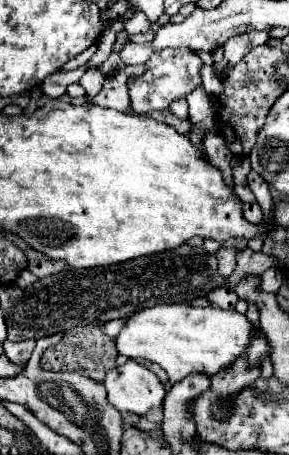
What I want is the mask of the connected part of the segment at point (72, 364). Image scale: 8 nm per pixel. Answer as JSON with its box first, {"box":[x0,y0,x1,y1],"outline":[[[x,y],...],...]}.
{"box":[41,324,119,382],"outline":[[[89,324],[89,326],[71,328],[71,332],[65,332],[63,340],[57,346],[47,348],[43,352],[41,366],[45,370],[55,370],[55,372],[79,372],[81,376],[87,376],[91,380],[101,382],[103,376],[107,374],[107,370],[115,368],[117,356],[119,356],[119,352],[115,348],[115,338],[107,336],[103,326]]]}

